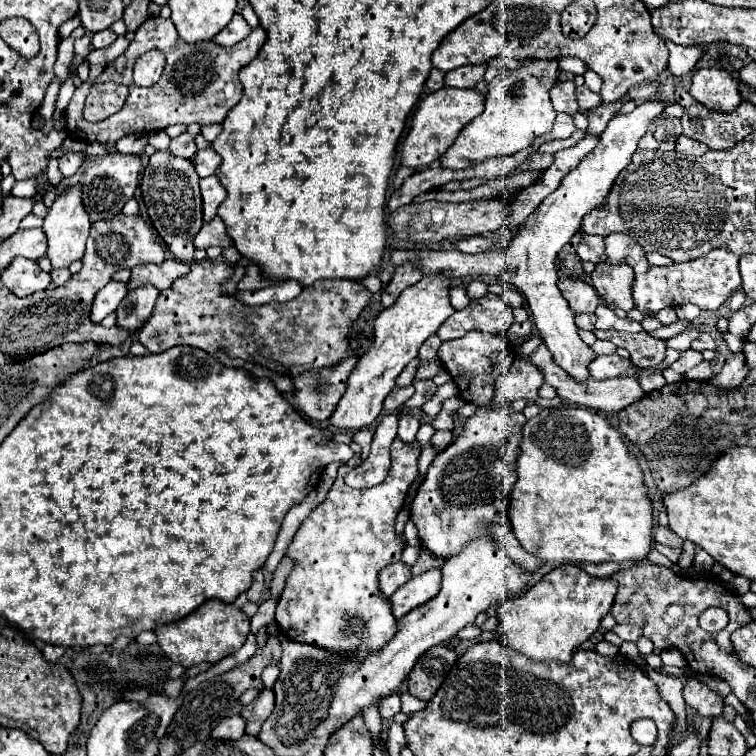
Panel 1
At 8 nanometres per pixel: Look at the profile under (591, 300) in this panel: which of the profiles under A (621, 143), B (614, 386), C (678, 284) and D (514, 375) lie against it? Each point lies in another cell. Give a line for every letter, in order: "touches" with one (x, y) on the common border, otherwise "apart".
A: touches (564, 296)
B: apart
C: apart
D: apart

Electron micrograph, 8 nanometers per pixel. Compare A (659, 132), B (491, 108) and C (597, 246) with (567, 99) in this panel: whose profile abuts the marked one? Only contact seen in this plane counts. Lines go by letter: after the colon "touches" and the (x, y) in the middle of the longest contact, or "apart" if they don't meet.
A: apart
B: touches (550, 98)
C: apart

